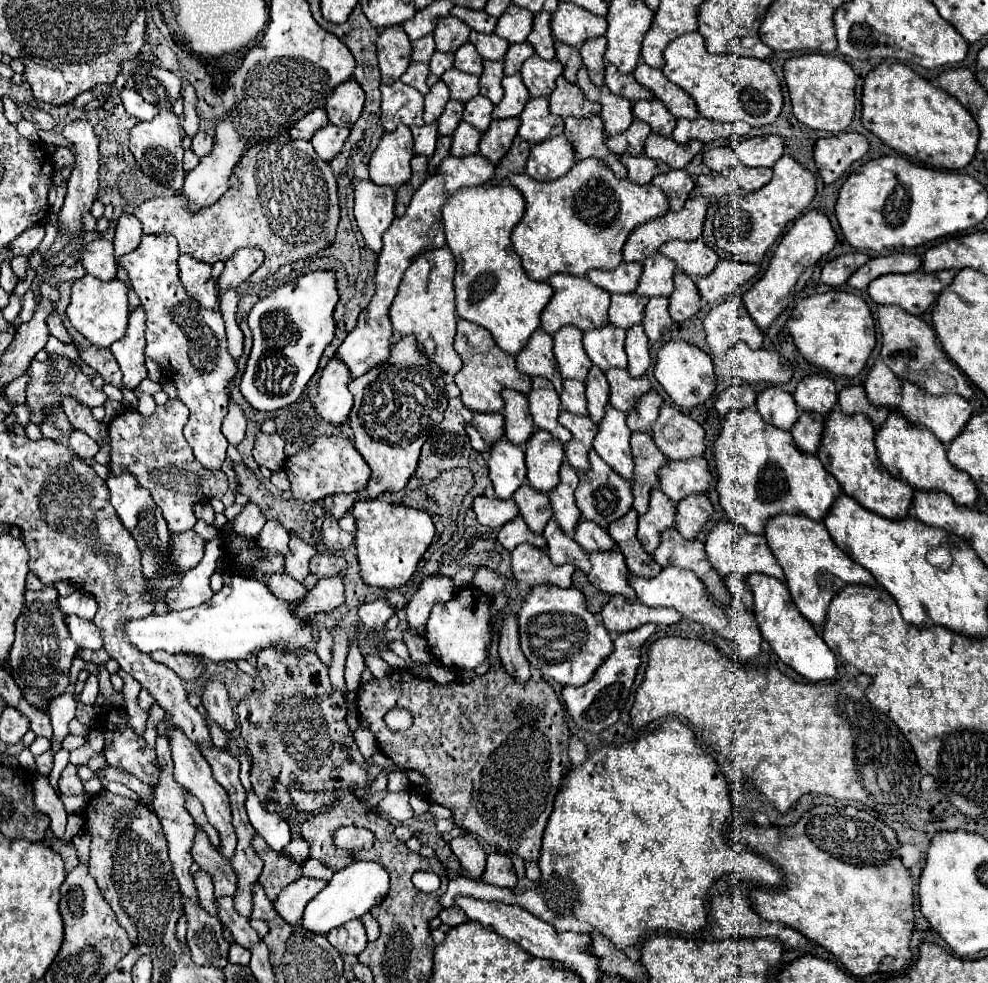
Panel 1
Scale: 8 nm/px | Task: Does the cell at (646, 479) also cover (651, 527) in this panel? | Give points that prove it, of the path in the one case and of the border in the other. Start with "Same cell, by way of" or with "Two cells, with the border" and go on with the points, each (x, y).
Two cells, with the border (639, 515), (647, 513), (647, 511), (649, 510), (649, 501), (651, 493), (655, 489), (659, 488)

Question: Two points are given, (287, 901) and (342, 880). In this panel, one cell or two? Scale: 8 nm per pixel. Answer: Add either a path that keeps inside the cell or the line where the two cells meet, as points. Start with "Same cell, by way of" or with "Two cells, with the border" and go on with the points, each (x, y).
Two cells, with the border (300, 924), (307, 903), (310, 903), (313, 900), (313, 897), (316, 897), (325, 887), (327, 887), (328, 882)

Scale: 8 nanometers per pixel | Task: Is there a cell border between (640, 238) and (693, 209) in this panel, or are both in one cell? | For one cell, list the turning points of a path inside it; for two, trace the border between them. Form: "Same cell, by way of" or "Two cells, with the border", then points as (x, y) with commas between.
Same cell, by way of (643, 233), (666, 226)

